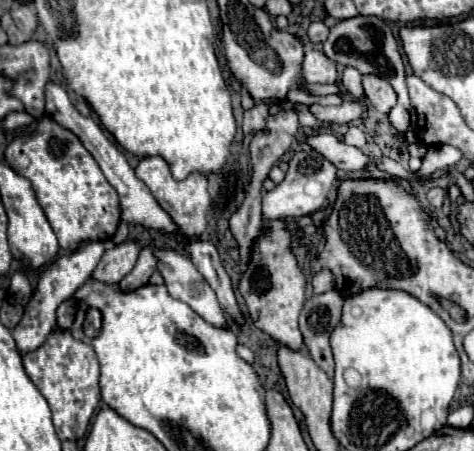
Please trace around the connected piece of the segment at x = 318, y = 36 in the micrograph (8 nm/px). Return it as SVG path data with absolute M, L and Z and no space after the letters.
M311 23L307 35L309 35L309 39L313 43L323 43L327 39L327 35L329 35L329 27L325 23Z

